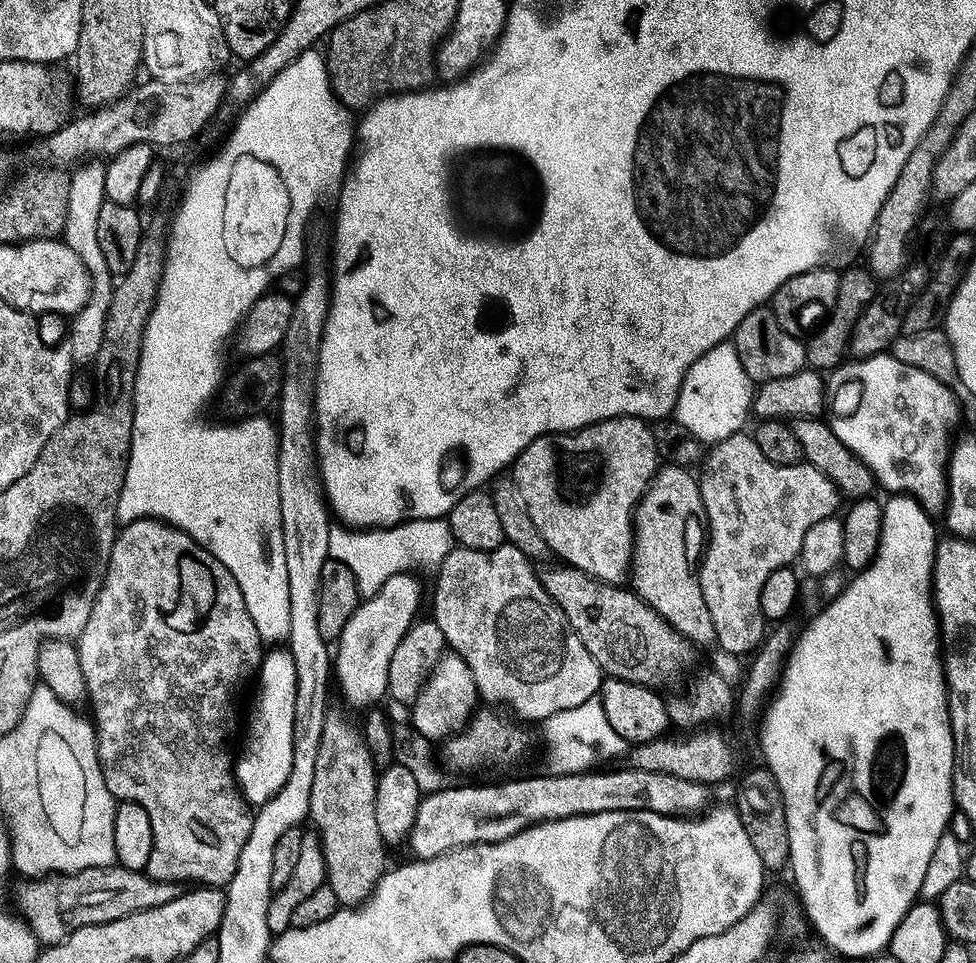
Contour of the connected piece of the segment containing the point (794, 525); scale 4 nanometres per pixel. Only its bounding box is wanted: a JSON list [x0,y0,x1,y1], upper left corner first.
[698,430,842,656]

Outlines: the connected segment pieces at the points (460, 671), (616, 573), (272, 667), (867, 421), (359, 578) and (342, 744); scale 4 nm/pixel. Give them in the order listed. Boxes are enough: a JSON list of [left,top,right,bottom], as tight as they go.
[[410,654,478,742],[510,416,657,585],[234,650,296,803],[826,354,960,514],[329,517,456,597],[310,711,386,906]]

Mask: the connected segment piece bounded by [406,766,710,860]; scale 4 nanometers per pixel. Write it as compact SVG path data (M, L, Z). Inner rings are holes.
M621 766L617 772L596 771L600 770L548 774L552 776L524 776L521 780L504 780L501 784L464 784L461 788L445 786L437 792L427 793L418 806L414 826L406 841L407 847L412 847L411 855L415 859L429 860L471 844L497 844L522 830L531 828L533 824L543 824L546 820L561 820L570 816L589 816L603 812L642 812L645 809L658 812L662 816L683 817L685 814L699 813L709 803L707 802L709 785L690 782L686 778L674 778L674 774L658 774L654 770L634 770L627 766Z

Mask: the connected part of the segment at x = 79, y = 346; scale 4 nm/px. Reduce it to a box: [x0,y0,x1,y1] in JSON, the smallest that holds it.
[63,162,114,365]

